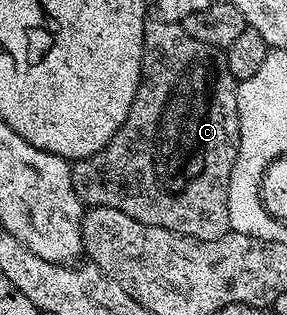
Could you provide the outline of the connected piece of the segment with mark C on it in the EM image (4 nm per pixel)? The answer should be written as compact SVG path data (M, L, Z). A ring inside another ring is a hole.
M160 19L146 20L145 34L143 35L141 82L135 91L131 111L127 111L127 119L123 119L119 131L115 131L115 135L107 143L107 147L102 153L96 153L90 157L84 157L81 161L72 162L73 186L78 197L86 206L111 207L115 211L123 211L123 215L131 215L131 219L139 219L139 223L144 225L163 227L167 231L182 233L185 237L198 237L201 241L219 239L224 233L230 232L229 216L227 215L227 191L231 179L231 167L235 167L235 155L241 134L241 124L237 114L238 84L227 67L222 50L211 47L207 43L199 43L199 39L191 39L191 35L187 35L184 24Z

